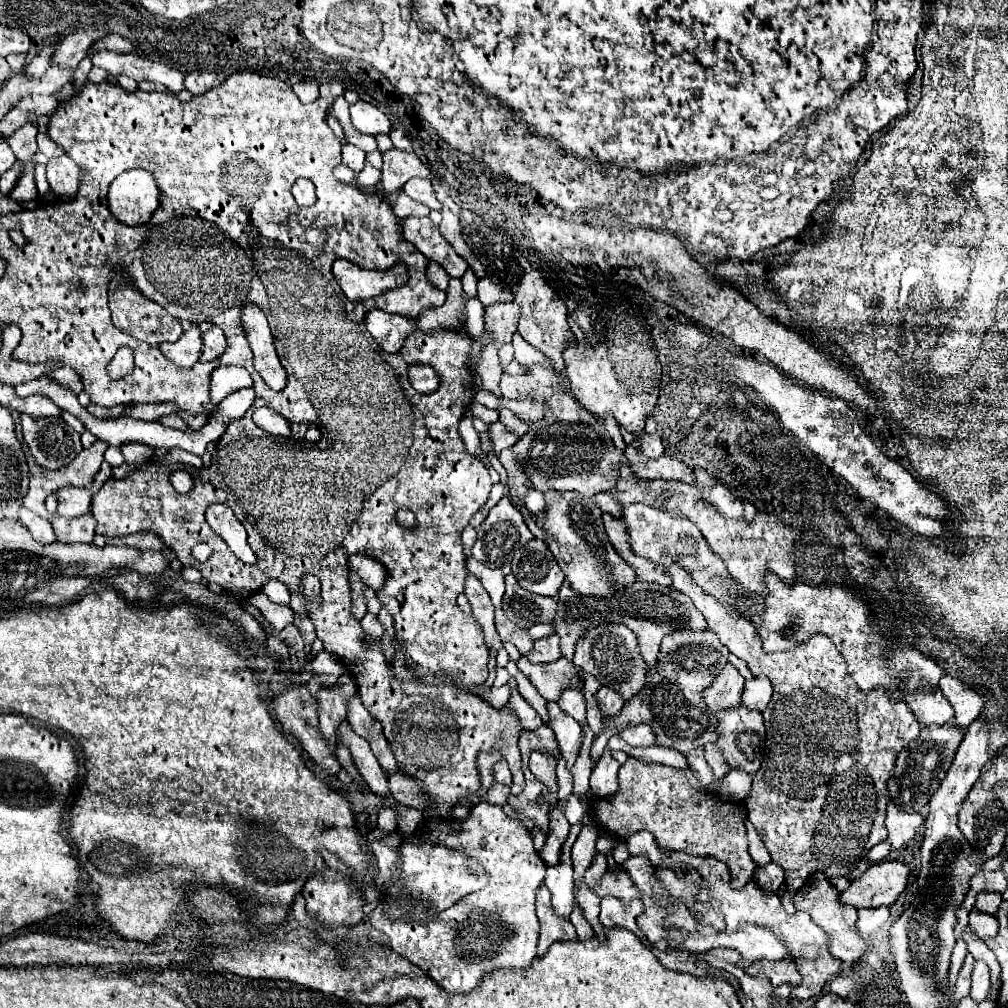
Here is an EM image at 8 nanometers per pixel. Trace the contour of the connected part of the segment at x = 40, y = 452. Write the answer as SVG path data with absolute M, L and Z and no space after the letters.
M21 415L23 439L31 449L35 463L43 471L59 471L69 465L79 451L79 433L75 433L61 417L29 417Z

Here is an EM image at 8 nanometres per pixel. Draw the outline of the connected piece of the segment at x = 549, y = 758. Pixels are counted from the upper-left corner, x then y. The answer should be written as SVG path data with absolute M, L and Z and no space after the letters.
M547 751L532 752L529 759L529 768L541 783L545 783L545 787L549 789L549 803L555 805L559 785L557 785L557 777L555 777L553 755L547 753Z

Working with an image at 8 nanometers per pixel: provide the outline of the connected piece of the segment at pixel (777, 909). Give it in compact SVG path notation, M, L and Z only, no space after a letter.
M747 883L741 889L729 889L727 895L721 901L723 913L725 913L725 923L727 923L727 931L737 931L737 927L741 923L753 923L759 927L769 927L773 929L773 933L783 939L793 963L797 965L797 971L801 973L803 981L799 985L791 987L791 997L797 999L811 999L815 995L819 995L825 987L827 981L831 981L833 977L837 977L843 969L843 963L837 961L835 957L829 955L827 951L827 935L821 927L817 927L809 913L795 913L795 915L787 915L781 907L781 901L777 895L771 897L763 897L761 889L755 883Z

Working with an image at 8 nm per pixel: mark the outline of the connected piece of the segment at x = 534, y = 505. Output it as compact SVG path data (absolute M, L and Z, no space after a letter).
M527 491L527 495L525 495L525 507L527 507L533 515L541 513L541 511L545 509L543 495L541 495L539 491Z

